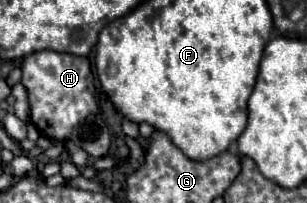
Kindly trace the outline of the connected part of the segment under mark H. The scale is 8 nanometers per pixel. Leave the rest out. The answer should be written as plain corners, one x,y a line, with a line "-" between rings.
37,51
23,59
21,69
21,83
27,89
31,103
31,123
39,129
41,135
65,139
79,121
97,113
97,101
93,97
95,83
87,57
57,51

